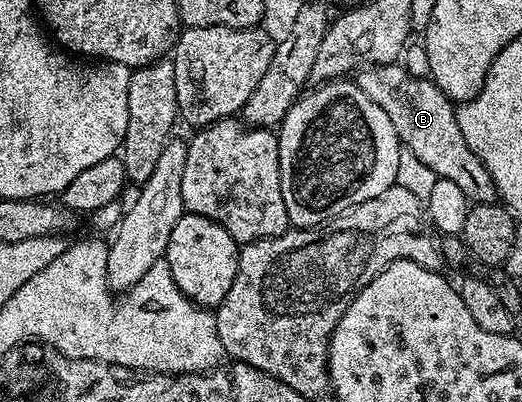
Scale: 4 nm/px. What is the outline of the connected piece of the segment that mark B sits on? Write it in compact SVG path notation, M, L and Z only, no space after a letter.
M400 62L375 63L360 68L356 72L355 82L359 89L363 89L363 93L367 93L367 97L371 97L371 101L375 101L375 105L379 105L379 109L383 109L383 113L387 113L391 125L395 125L395 133L401 138L402 148L423 161L423 164L434 171L438 179L446 178L447 181L456 184L473 203L498 202L499 196L495 189L495 181L491 181L491 173L487 173L479 157L475 157L467 141L463 141L463 133L459 133L454 100L448 99L432 78L412 75Z

